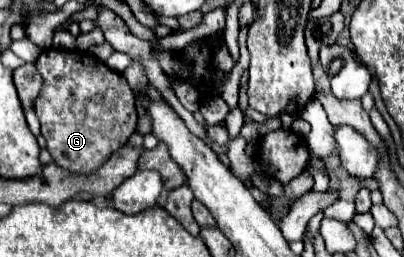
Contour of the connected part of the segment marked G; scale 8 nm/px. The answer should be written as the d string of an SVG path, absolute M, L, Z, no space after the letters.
M43 50L41 52L41 56L37 58L37 62L35 62L35 66L37 66L37 70L39 70L39 74L43 76L43 88L41 88L41 94L39 94L39 98L35 100L35 114L37 114L37 118L39 118L39 122L41 122L41 134L43 134L43 138L47 140L47 150L49 150L49 154L53 156L53 162L59 166L59 168L63 168L63 170L69 170L69 172L73 172L73 174L93 174L93 172L97 172L99 168L101 168L101 164L103 162L107 162L109 160L109 156L115 152L115 150L119 150L123 144L127 144L127 140L129 140L129 136L135 132L135 124L137 124L137 112L135 112L135 96L133 96L133 92L131 92L131 88L129 88L129 84L127 84L127 80L123 78L123 74L119 74L119 72L115 72L115 70L111 70L107 64L103 64L103 62L95 62L95 58L91 58L87 52L85 52L85 64L81 64L81 66L85 66L85 70L81 70L81 74L77 72L77 74L71 74L73 72L73 68L77 68L79 64L71 64L71 60L69 62L63 62L61 58L55 58L55 54L61 54L61 52L55 52L55 50Z

